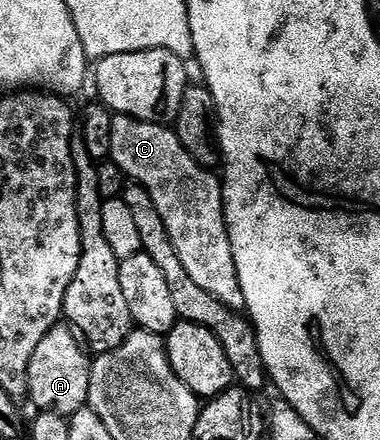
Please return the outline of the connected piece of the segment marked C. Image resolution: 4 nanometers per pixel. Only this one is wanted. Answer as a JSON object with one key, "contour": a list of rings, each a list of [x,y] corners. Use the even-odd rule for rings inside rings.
{"contour":[[[114,114],[111,125],[111,159],[117,164],[122,176],[129,175],[134,184],[149,190],[151,201],[155,201],[155,209],[159,209],[159,217],[163,217],[163,225],[167,225],[169,240],[177,250],[183,269],[187,269],[187,277],[227,307],[244,308],[245,298],[239,285],[239,273],[235,269],[235,257],[231,249],[229,226],[225,223],[225,192],[220,178],[213,176],[212,170],[199,166],[183,149],[176,130],[172,126],[161,127],[160,122],[148,123],[133,119],[130,115]]]}

